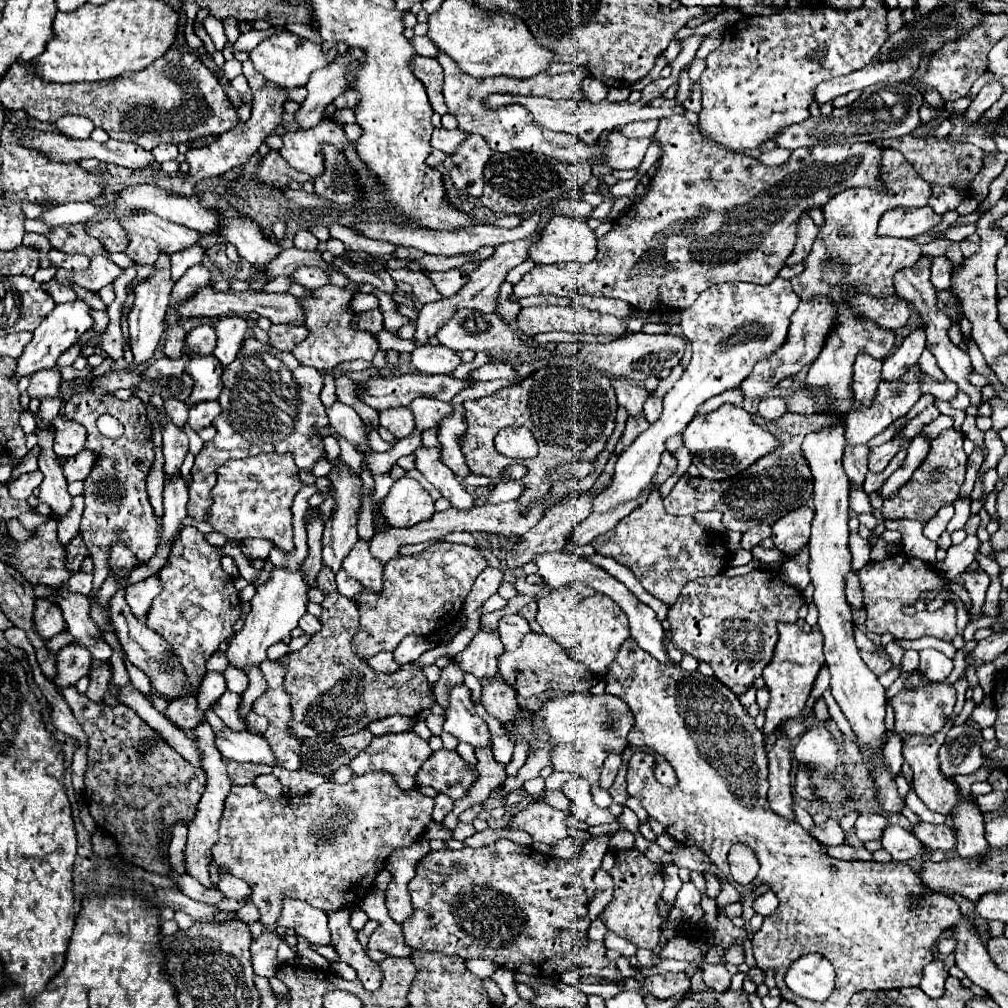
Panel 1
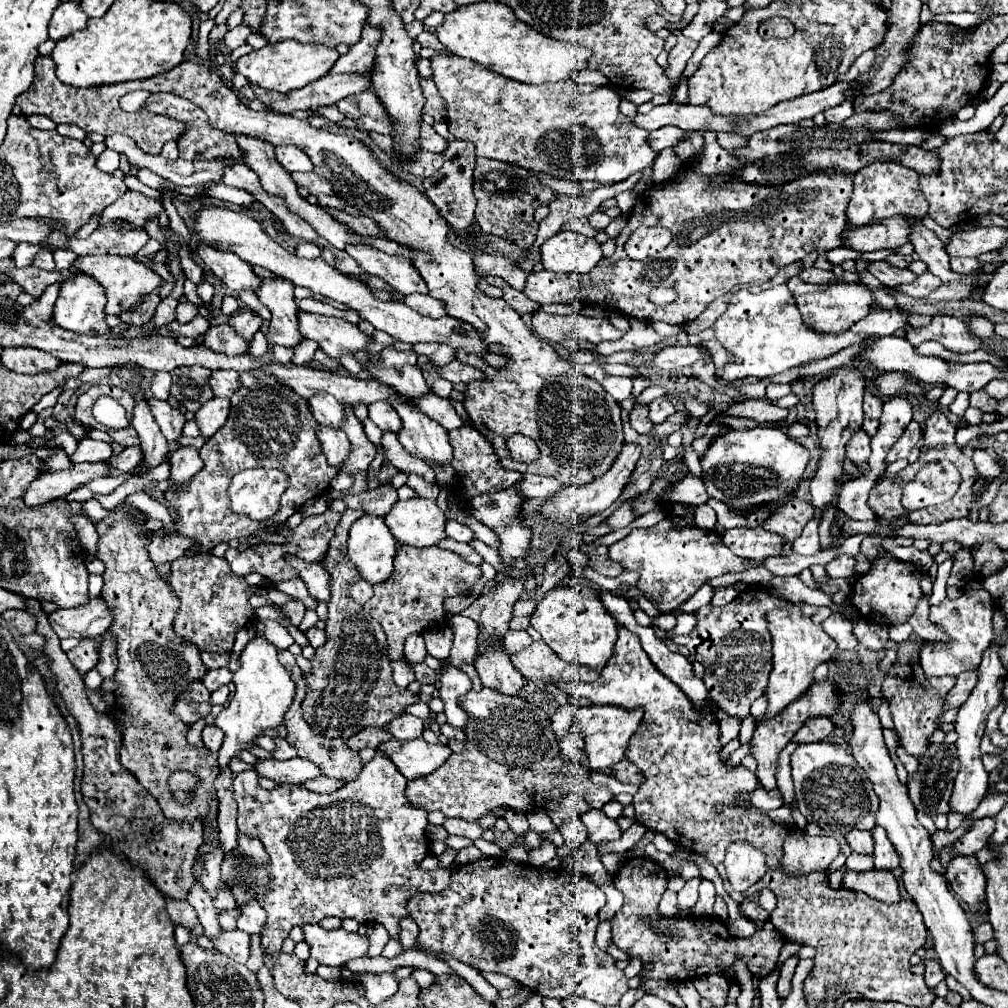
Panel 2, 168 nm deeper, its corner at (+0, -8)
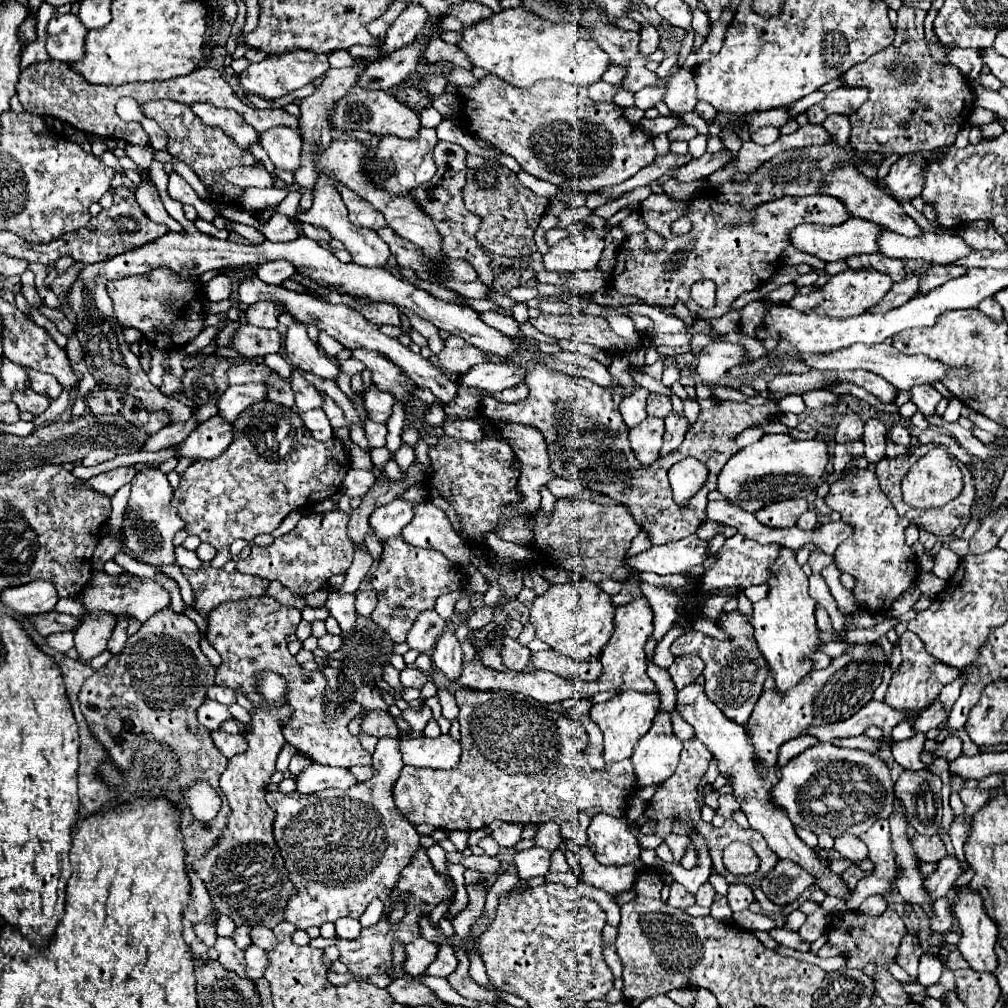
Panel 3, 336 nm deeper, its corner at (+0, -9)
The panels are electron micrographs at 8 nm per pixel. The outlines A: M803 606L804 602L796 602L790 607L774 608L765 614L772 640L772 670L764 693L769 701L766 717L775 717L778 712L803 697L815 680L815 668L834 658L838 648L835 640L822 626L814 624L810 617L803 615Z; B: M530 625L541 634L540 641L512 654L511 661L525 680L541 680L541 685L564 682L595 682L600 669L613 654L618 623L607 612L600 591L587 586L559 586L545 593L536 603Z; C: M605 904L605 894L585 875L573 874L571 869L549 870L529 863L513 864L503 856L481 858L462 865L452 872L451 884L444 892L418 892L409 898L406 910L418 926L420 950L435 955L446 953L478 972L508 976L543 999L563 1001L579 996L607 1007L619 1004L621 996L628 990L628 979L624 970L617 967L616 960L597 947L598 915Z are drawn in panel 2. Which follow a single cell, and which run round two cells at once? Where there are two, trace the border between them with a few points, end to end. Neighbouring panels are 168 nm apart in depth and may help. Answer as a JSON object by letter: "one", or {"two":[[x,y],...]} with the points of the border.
{"A":"one","B":{"two":[[542,638],[561,658],[569,662],[583,663],[599,669]]},"C":"one"}

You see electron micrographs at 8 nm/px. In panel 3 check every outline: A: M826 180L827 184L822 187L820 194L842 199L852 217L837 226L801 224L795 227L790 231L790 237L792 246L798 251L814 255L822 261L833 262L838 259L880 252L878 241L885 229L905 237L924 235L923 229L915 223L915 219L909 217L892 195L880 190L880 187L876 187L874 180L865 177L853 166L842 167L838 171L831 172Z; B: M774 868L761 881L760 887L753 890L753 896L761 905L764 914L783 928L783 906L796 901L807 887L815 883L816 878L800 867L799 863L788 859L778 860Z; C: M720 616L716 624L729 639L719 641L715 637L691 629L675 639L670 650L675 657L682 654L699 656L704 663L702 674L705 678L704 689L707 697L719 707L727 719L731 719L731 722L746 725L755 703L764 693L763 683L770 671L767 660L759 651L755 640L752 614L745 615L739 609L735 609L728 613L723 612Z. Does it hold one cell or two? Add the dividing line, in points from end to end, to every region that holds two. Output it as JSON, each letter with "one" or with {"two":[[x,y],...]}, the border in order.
{"A":{"two":[[852,216],[866,218],[885,228]]},"B":{"two":[[760,887],[762,892],[773,903],[782,906]]},"C":"one"}

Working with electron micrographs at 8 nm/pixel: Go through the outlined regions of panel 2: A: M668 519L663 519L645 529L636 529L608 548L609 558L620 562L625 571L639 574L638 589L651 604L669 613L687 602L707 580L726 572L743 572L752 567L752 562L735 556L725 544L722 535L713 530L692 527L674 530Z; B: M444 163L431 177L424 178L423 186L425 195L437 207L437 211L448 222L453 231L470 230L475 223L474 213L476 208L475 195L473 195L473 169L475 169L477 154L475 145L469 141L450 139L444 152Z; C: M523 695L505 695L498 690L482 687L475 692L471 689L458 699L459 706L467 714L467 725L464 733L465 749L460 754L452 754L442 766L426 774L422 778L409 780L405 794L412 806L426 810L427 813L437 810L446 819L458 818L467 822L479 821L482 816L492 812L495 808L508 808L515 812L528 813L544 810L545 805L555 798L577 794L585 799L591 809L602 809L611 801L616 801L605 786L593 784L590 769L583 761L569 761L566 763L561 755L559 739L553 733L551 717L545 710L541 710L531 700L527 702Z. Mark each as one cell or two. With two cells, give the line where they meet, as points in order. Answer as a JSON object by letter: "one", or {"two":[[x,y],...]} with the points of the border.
{"A":"one","B":"one","C":"one"}

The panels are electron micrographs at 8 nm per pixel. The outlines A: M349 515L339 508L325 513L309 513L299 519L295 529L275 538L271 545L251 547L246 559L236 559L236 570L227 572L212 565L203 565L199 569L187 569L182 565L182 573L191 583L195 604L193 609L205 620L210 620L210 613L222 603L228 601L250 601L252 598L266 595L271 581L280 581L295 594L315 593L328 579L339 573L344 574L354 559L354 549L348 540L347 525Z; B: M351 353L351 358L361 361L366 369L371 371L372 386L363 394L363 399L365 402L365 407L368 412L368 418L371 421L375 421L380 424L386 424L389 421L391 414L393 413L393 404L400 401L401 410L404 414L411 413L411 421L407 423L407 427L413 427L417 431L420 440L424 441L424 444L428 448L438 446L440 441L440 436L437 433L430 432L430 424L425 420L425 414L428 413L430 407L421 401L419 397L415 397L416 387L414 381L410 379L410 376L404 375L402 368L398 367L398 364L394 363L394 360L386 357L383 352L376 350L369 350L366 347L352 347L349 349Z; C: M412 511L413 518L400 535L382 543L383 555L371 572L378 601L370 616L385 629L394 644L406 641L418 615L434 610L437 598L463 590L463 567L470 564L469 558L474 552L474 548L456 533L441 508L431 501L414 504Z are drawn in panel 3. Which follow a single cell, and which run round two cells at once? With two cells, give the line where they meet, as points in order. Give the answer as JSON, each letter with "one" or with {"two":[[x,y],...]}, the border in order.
{"A":{"two":[[235,570],[256,574],[270,581]]},"B":{"two":[[372,386],[392,394],[395,399]]},"C":{"two":[[400,533],[408,542],[416,546],[433,548],[442,552],[462,568]]}}

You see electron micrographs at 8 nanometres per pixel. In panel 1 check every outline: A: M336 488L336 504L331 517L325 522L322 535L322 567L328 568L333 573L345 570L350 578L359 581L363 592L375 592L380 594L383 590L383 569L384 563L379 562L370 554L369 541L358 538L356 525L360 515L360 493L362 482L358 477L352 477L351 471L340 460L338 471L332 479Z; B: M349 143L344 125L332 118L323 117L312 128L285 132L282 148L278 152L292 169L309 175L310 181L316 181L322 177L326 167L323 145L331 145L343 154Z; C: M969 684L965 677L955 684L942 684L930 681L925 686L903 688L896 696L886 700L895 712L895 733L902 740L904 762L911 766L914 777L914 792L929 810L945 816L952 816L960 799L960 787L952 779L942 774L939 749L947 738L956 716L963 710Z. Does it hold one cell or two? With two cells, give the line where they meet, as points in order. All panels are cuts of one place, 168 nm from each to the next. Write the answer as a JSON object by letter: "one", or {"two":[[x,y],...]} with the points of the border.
{"A":{"two":[[359,539],[341,562],[342,568]]},"B":"one","C":{"two":[[953,684],[955,703],[947,723],[939,731],[928,737],[912,734],[902,743]]}}

